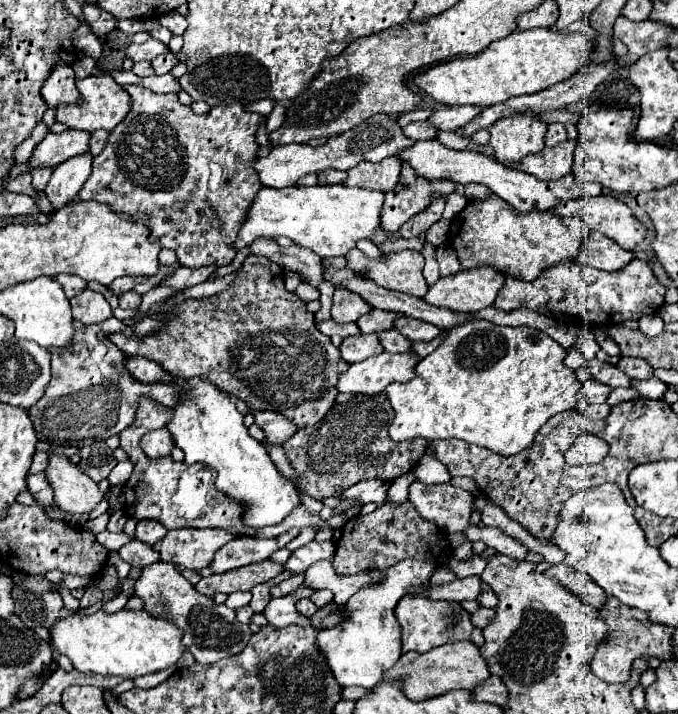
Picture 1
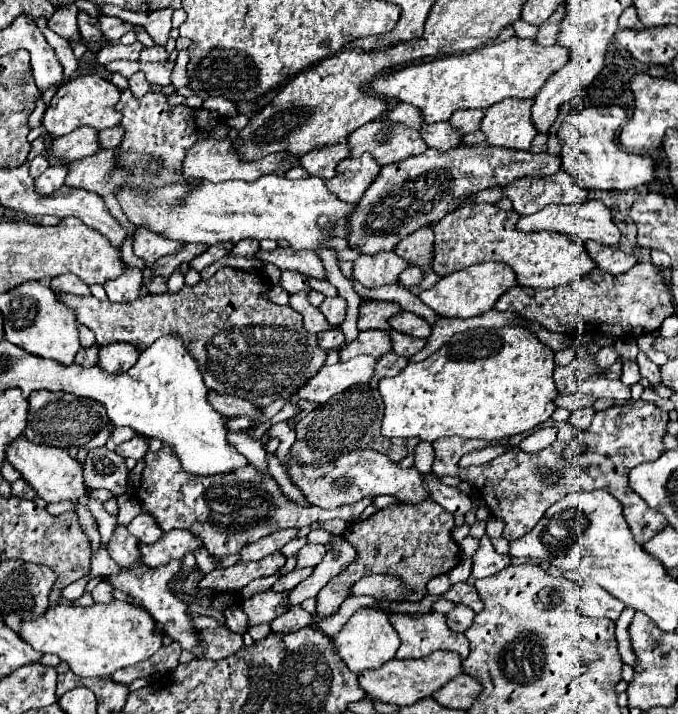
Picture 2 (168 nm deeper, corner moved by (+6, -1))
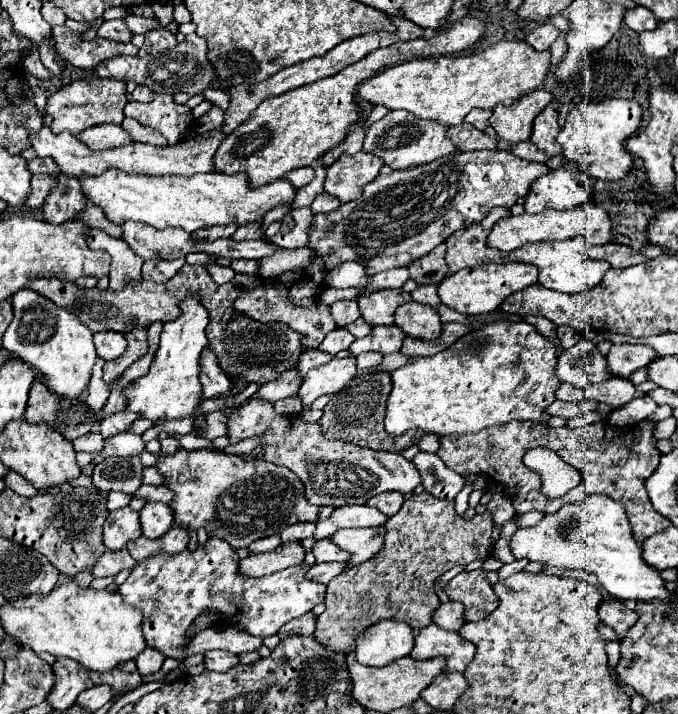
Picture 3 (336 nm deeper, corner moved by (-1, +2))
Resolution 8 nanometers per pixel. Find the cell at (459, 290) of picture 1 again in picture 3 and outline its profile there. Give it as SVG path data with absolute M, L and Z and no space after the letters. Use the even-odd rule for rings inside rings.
M485 263L461 269L459 273L449 275L437 289L437 295L441 303L447 307L463 313L463 315L479 315L479 313L491 313L499 309L499 305L515 291L521 291L529 285L537 283L537 267L527 263Z

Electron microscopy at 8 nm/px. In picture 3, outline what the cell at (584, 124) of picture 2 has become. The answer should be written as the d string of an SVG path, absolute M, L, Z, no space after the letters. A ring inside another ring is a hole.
M607 99L601 103L579 103L567 117L565 125L557 135L557 143L563 145L563 157L581 165L593 179L617 181L631 171L633 157L625 149L625 139L634 135L641 127L641 105L633 99Z

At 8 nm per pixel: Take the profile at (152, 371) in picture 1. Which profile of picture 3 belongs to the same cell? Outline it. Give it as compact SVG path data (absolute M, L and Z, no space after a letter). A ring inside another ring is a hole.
M99 331L93 333L93 343L97 349L97 355L105 361L117 359L123 351L125 351L125 337L121 333L113 333L113 331Z

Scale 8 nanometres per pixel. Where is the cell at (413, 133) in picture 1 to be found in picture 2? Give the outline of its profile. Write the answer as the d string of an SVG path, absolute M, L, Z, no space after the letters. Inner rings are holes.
M436 122L436 124L424 124L420 128L422 140L438 150L450 150L456 148L458 142L462 142L462 136L452 130L448 122Z

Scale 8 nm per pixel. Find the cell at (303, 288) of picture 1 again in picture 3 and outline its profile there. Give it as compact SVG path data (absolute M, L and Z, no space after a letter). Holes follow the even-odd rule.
M327 287L321 293L321 301L325 301L327 305L333 305L335 301L343 301L343 299L357 299L359 289L333 289Z

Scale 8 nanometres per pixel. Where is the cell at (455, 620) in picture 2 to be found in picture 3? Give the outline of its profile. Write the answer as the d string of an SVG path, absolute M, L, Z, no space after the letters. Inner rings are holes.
M453 601L441 603L437 607L437 611L433 613L433 623L439 625L441 629L447 629L447 631L459 631L463 625L461 613L463 613L463 605L457 605Z

